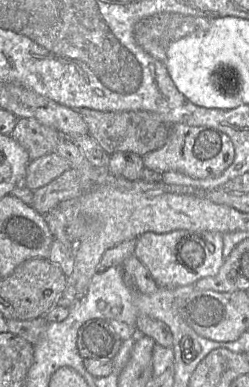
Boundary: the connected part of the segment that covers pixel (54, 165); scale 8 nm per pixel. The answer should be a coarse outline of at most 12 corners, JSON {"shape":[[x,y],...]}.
{"shape":[[57,153],[27,166],[26,187],[38,190],[69,169]]}

